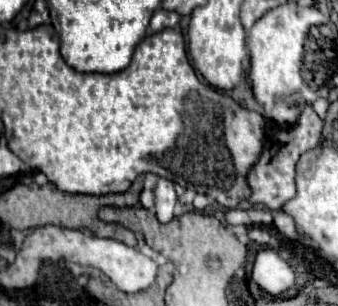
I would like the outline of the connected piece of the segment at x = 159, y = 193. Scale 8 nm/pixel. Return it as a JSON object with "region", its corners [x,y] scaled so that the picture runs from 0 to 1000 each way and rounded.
{"region":[[[467,585],[456,611],[456,670],[462,670],[462,709],[473,729],[497,729],[515,709],[515,670],[521,670],[521,624],[515,605],[497,585]]]}

